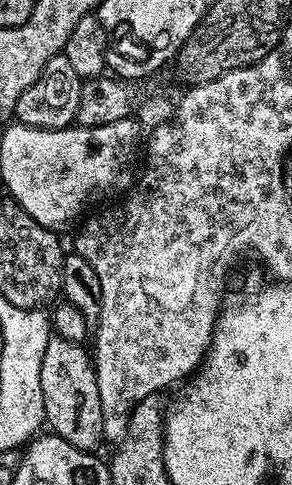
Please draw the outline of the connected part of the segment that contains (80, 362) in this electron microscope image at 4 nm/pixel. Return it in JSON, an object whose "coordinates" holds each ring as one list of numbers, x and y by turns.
{"coordinates":[[53,335,47,343,47,351,43,351,43,371,39,375,39,383,43,383,43,407,45,408,45,425,57,436,62,437,71,447,86,451,96,450,97,444,102,444,103,407,99,403,99,383,93,370,93,359,90,350,85,345,70,343,69,340]]}

